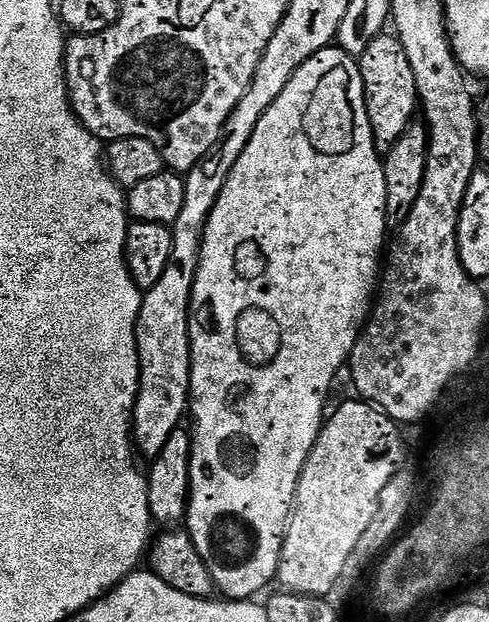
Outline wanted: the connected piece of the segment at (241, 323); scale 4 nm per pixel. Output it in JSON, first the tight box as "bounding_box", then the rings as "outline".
{"bounding_box":[184,46,387,602],"outline":[[[330,46],[319,50],[319,54],[315,54],[307,62],[303,62],[303,66],[299,66],[299,70],[291,78],[291,82],[287,82],[287,90],[283,90],[283,94],[279,94],[279,98],[275,98],[275,102],[271,106],[271,110],[267,110],[267,114],[263,114],[263,118],[259,118],[259,126],[255,126],[255,134],[251,134],[251,142],[247,142],[247,150],[243,150],[243,154],[239,158],[239,162],[235,162],[235,166],[231,170],[231,174],[227,178],[227,186],[223,186],[223,194],[219,194],[219,198],[215,202],[215,206],[211,210],[211,214],[207,218],[207,226],[203,234],[203,242],[201,243],[201,253],[199,254],[199,270],[195,274],[195,286],[191,294],[191,306],[189,307],[189,337],[191,338],[191,382],[189,383],[189,412],[191,420],[193,416],[193,428],[191,427],[191,435],[193,437],[193,449],[191,450],[191,458],[189,459],[189,510],[185,514],[184,523],[187,526],[187,533],[193,540],[195,550],[199,552],[199,557],[210,571],[216,591],[222,592],[222,597],[228,598],[233,602],[245,602],[256,592],[261,592],[270,583],[274,583],[277,567],[281,561],[281,547],[285,541],[285,532],[289,528],[289,517],[293,510],[293,500],[297,496],[297,483],[301,477],[303,466],[307,462],[307,458],[311,454],[311,450],[315,446],[317,436],[321,433],[323,421],[327,416],[327,408],[325,412],[325,399],[329,396],[329,387],[333,384],[333,379],[337,376],[337,371],[346,367],[349,355],[352,354],[353,348],[357,345],[357,337],[361,335],[371,311],[371,305],[375,300],[375,289],[379,284],[379,269],[383,264],[383,249],[387,244],[387,236],[385,240],[385,232],[387,233],[387,225],[385,215],[387,214],[387,182],[383,174],[383,160],[379,155],[379,145],[373,141],[373,134],[365,132],[357,132],[355,134],[355,116],[351,116],[353,122],[353,130],[351,136],[349,134],[335,134],[335,132],[327,132],[327,122],[325,116],[333,116],[329,114],[329,104],[317,104],[317,106],[309,106],[309,98],[321,98],[317,92],[325,92],[325,94],[337,94],[339,88],[349,88],[349,78],[351,76],[327,76],[327,66],[329,72],[333,72],[335,68],[351,68],[351,61],[354,57],[350,53],[345,53],[338,46]]]}

